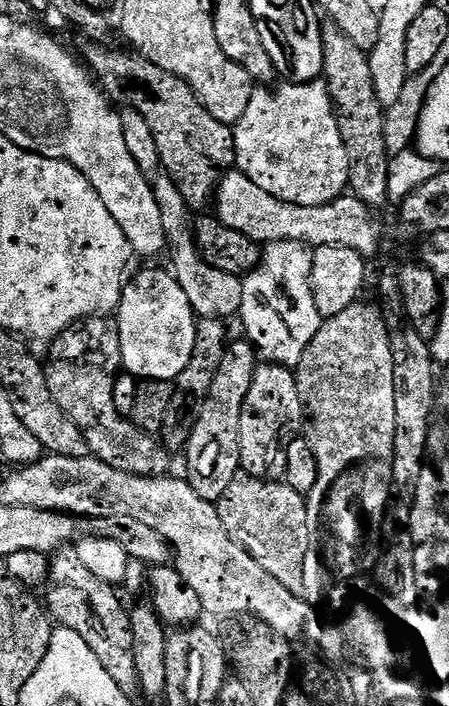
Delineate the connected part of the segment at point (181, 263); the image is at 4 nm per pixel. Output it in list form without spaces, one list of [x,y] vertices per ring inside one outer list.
[[[157,175],[152,189],[158,202],[158,210],[162,210],[166,256],[172,259],[170,271],[178,286],[182,286],[186,298],[190,298],[192,311],[200,318],[227,321],[228,316],[235,317],[242,306],[243,279],[234,274],[222,274],[222,270],[214,270],[214,266],[210,266],[200,257],[200,252],[196,249],[193,213],[182,194],[178,194],[178,185],[168,175]]]

